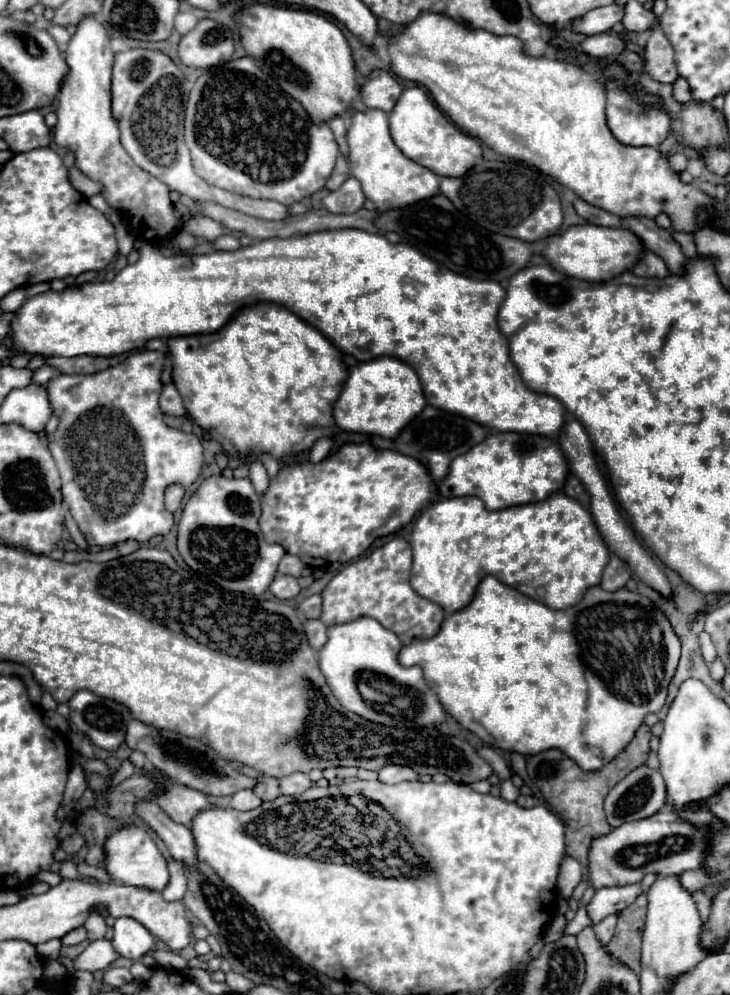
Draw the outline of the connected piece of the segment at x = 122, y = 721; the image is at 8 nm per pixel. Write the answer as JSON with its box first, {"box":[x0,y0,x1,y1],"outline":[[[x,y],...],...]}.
{"box":[69,691,133,753],"outline":[[[79,691],[69,701],[71,723],[83,731],[97,747],[115,753],[125,743],[127,721],[133,721],[131,711],[91,691]]]}

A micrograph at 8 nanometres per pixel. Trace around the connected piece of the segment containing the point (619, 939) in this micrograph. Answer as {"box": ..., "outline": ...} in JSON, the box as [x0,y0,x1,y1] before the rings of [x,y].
{"box":[607,897,647,973],"outline":[[[637,897],[629,907],[619,913],[617,929],[607,949],[635,973],[641,973],[641,935],[647,917],[647,897]]]}

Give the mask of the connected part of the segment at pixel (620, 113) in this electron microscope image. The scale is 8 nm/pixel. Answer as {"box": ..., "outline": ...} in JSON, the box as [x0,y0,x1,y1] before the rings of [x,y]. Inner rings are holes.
{"box":[607,83,671,145],"outline":[[[607,83],[607,125],[617,141],[623,145],[659,145],[665,141],[671,125],[671,117],[663,109],[645,109],[635,101],[629,91],[619,89],[619,83]]]}

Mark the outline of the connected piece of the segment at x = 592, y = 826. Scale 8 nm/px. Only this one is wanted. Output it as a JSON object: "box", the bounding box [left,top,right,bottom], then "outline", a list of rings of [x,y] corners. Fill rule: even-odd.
{"box":[527,725,651,867],"outline":[[[641,725],[635,739],[629,743],[629,747],[617,755],[611,763],[607,763],[601,771],[595,773],[587,773],[583,771],[575,761],[567,759],[561,751],[551,749],[545,753],[537,753],[537,755],[527,755],[527,773],[529,773],[529,785],[535,789],[535,793],[541,797],[545,797],[549,809],[553,813],[559,813],[561,821],[565,823],[565,845],[567,845],[567,855],[577,859],[581,865],[587,867],[587,857],[589,857],[589,849],[591,849],[591,841],[595,837],[603,837],[611,831],[611,827],[607,825],[605,819],[605,811],[603,811],[603,801],[607,797],[607,793],[611,791],[611,787],[615,787],[627,773],[631,773],[631,769],[637,769],[639,765],[647,763],[647,755],[649,755],[649,739],[651,739],[651,729],[647,725]]]}

